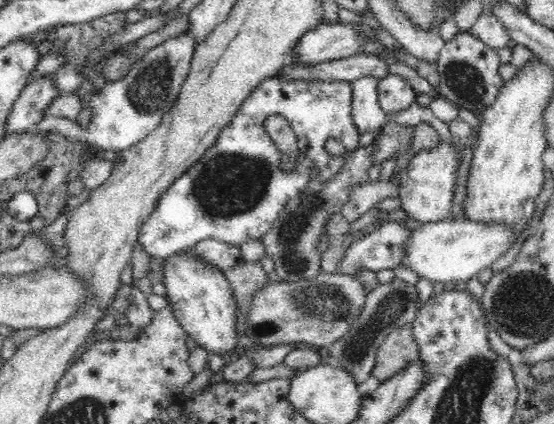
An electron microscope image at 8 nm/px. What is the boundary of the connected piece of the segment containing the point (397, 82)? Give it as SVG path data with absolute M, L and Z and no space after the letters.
M388 74L378 82L378 99L382 111L393 115L405 111L416 101L417 92L401 75Z

